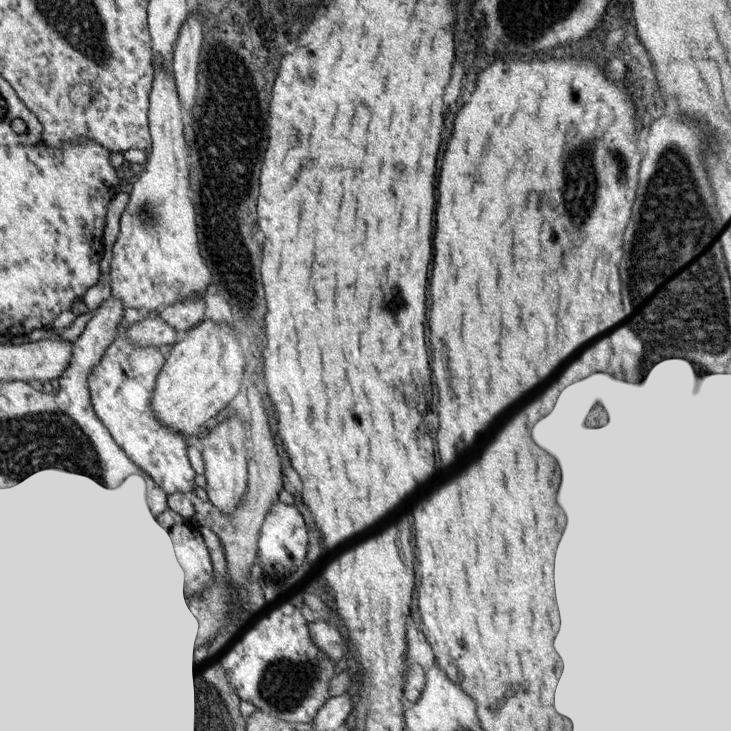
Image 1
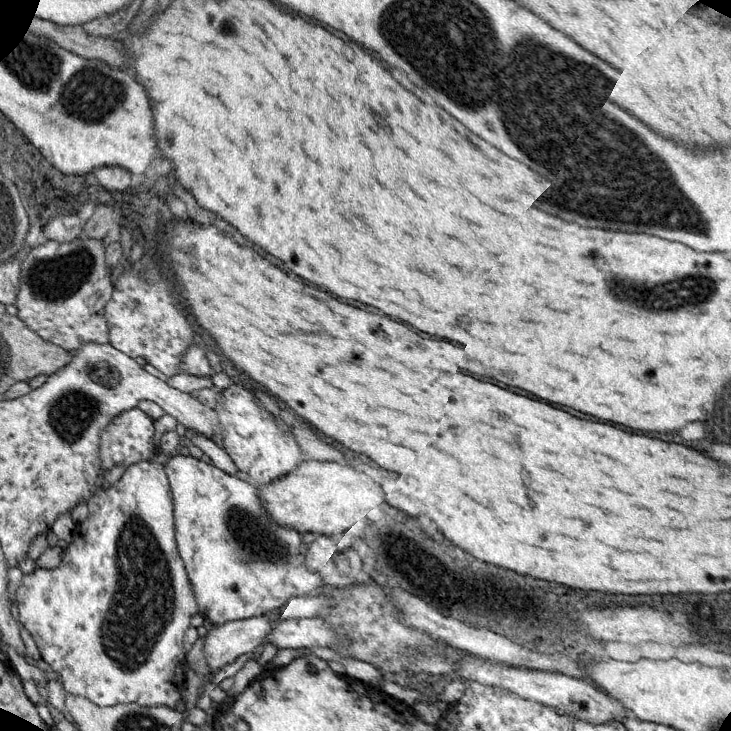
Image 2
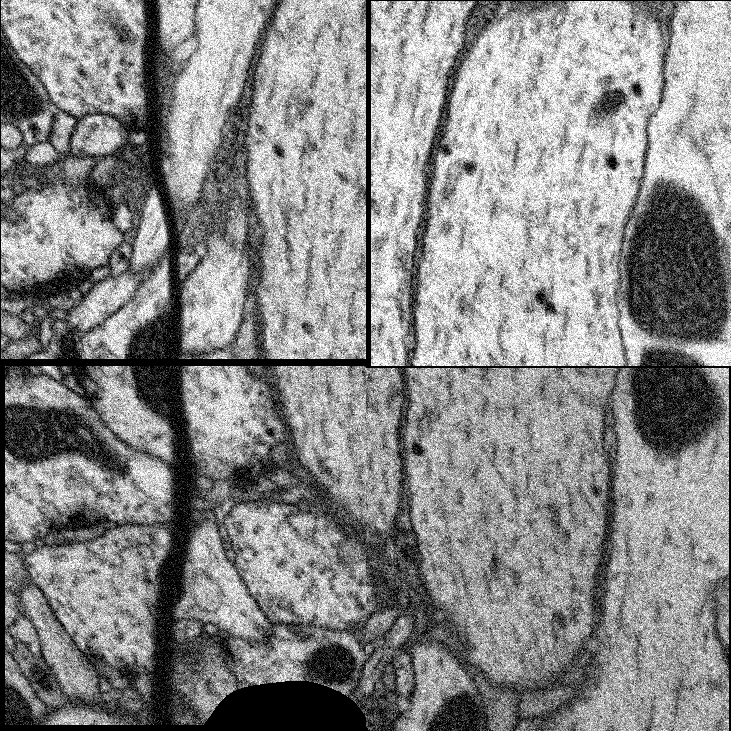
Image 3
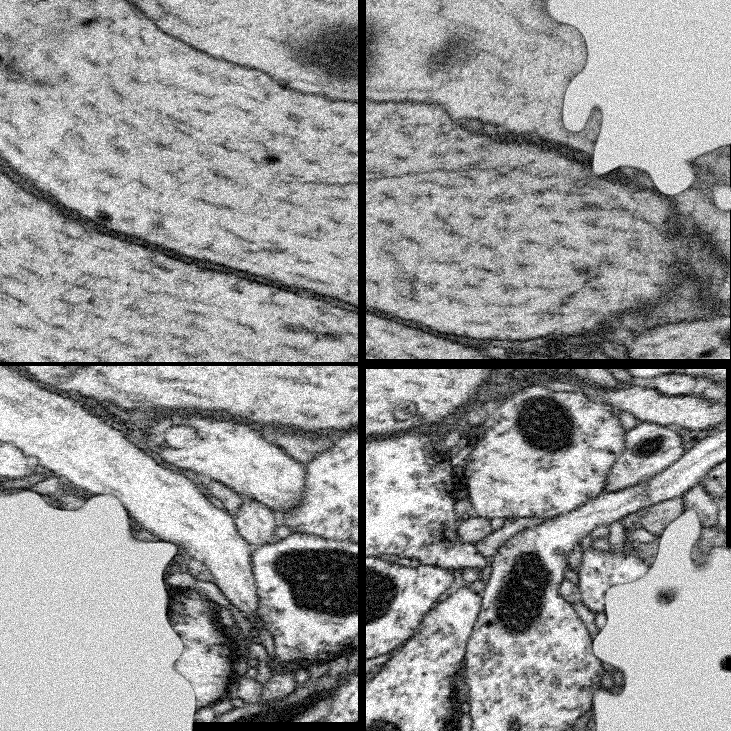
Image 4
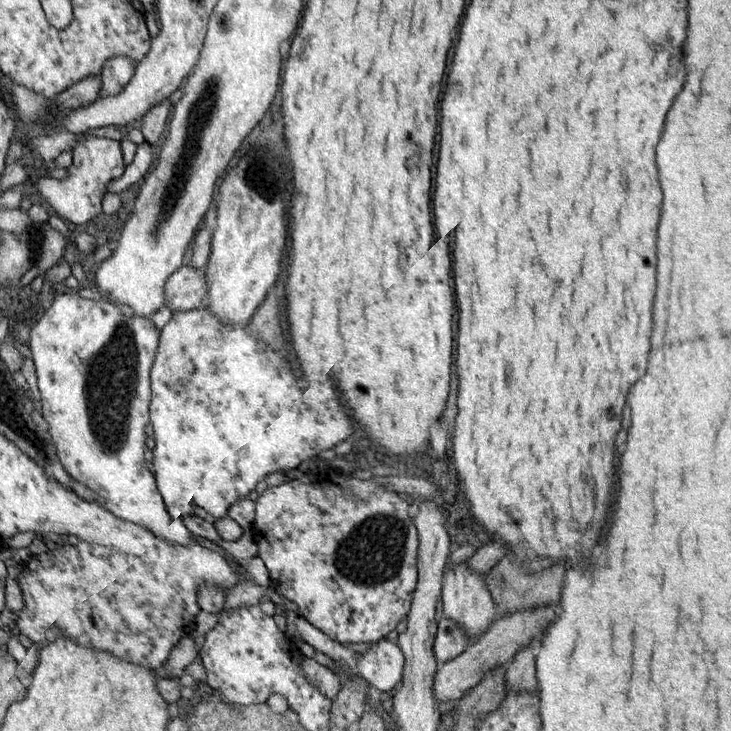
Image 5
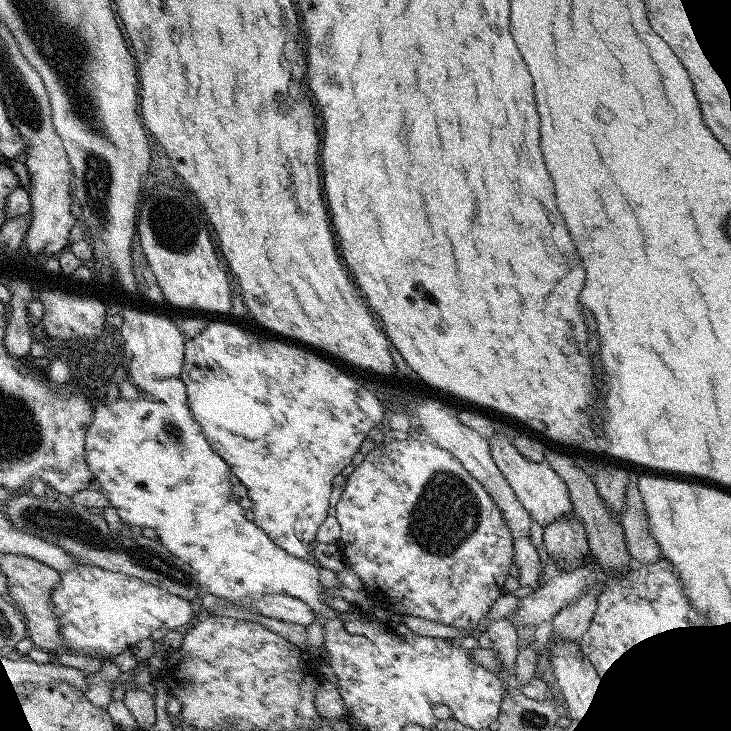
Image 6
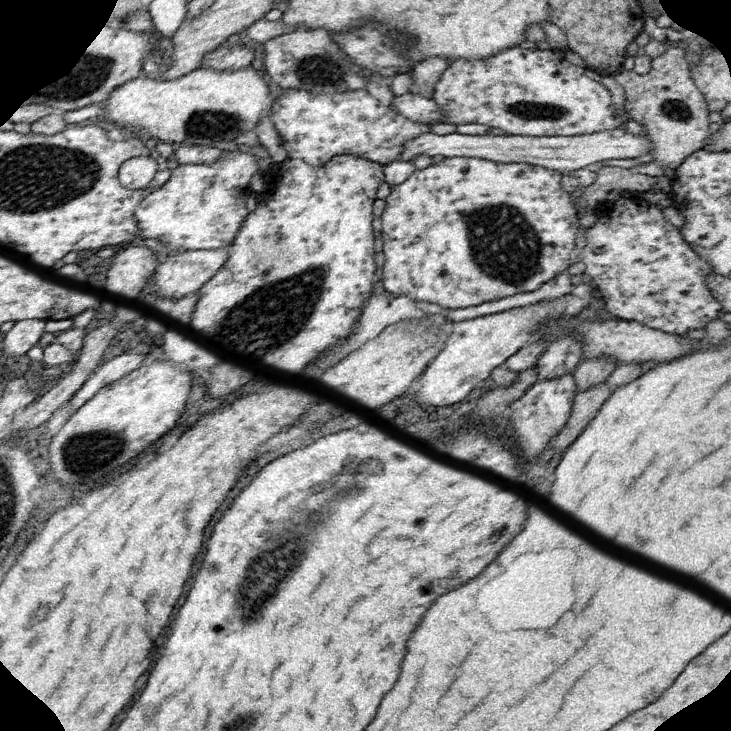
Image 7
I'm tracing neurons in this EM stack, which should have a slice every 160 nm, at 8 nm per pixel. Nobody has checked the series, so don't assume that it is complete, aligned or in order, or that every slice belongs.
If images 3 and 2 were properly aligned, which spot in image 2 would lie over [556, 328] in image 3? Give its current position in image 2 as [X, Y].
[490, 216]

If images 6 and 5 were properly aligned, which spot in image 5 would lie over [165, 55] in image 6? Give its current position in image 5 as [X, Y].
[335, 5]

